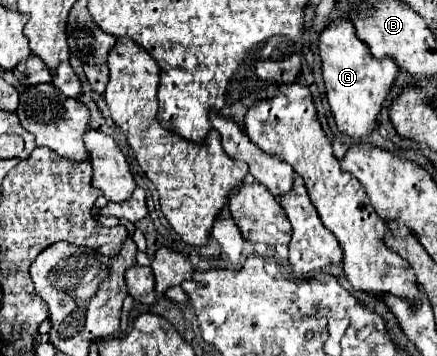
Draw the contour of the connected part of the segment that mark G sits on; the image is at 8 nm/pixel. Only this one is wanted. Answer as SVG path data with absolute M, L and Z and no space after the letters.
M345 17L329 23L319 33L319 57L323 67L327 99L339 129L351 137L363 137L371 133L371 123L377 121L383 101L387 99L387 93L399 71L397 63L391 57L375 59L369 47L357 39L353 23Z

